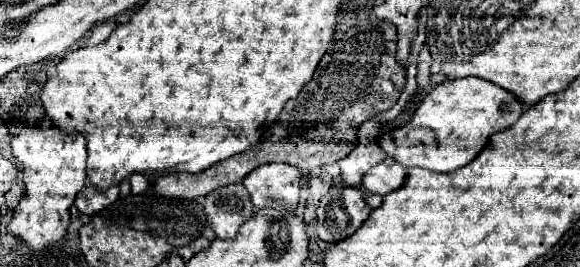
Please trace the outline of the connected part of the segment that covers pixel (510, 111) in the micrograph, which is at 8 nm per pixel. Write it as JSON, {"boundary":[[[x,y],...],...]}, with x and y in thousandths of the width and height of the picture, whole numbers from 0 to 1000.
{"boundary":[[[816,285],[771,300],[729,367],[702,472],[660,502],[653,547],[698,629],[722,622],[747,644],[781,644],[819,599],[843,517],[884,472],[902,419],[902,382],[850,307]]]}

